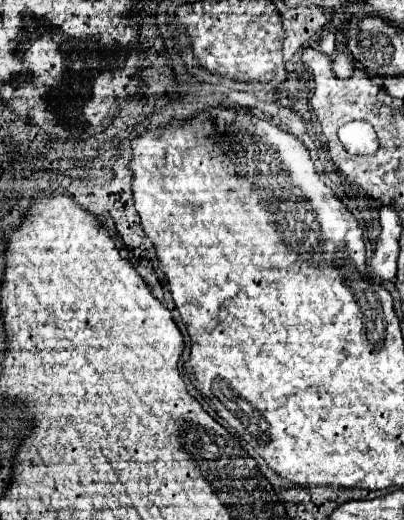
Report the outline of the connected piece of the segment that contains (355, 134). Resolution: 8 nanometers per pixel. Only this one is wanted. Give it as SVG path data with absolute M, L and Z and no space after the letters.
M352 121L340 127L340 141L350 153L356 155L370 155L378 151L378 137L366 121Z

